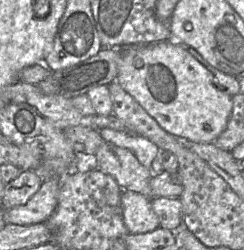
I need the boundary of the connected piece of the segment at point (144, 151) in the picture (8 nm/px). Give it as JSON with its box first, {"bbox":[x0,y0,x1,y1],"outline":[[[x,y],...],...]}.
{"bbox":[99,128,159,169],"outline":[[[111,128],[99,129],[100,136],[106,142],[131,151],[138,161],[150,169],[152,161],[159,153],[159,148],[145,137],[134,133],[126,133]]]}

